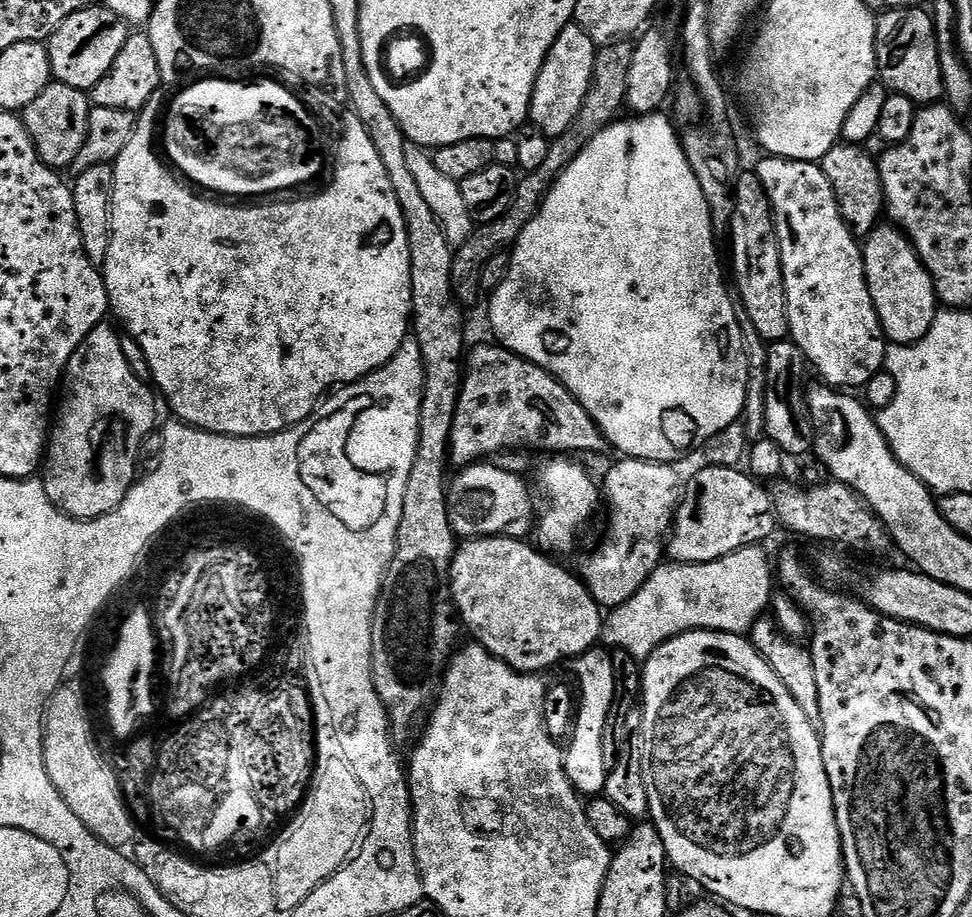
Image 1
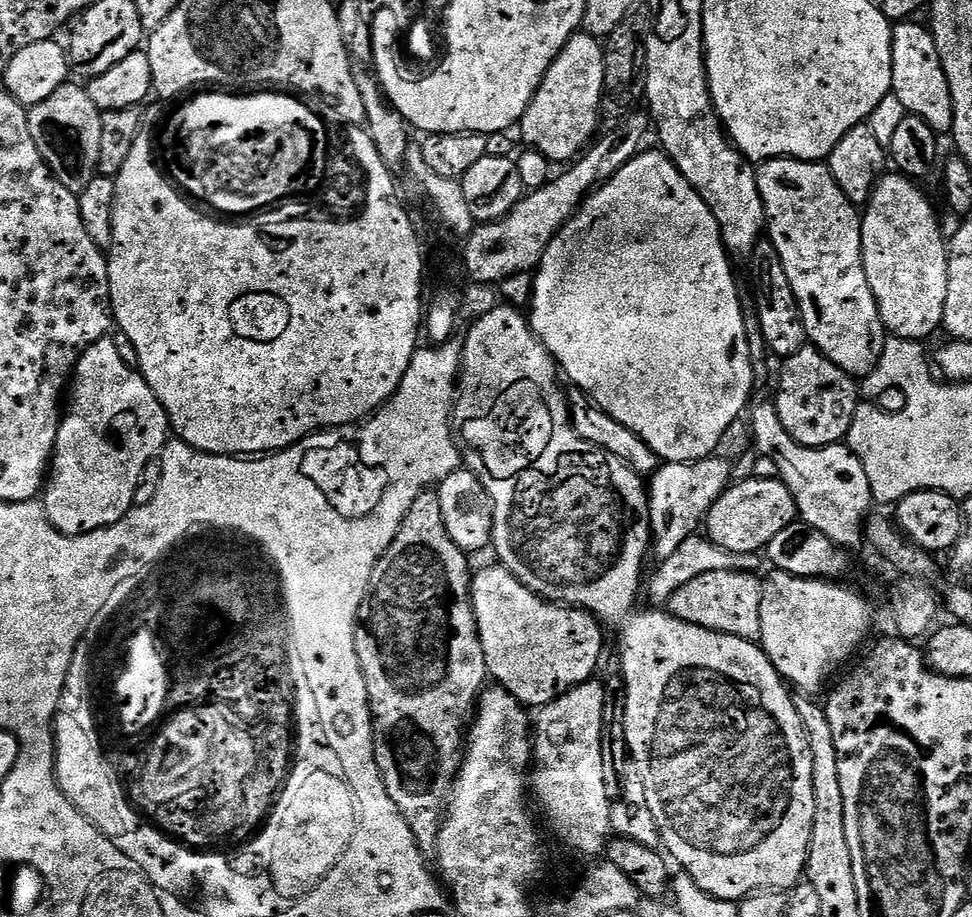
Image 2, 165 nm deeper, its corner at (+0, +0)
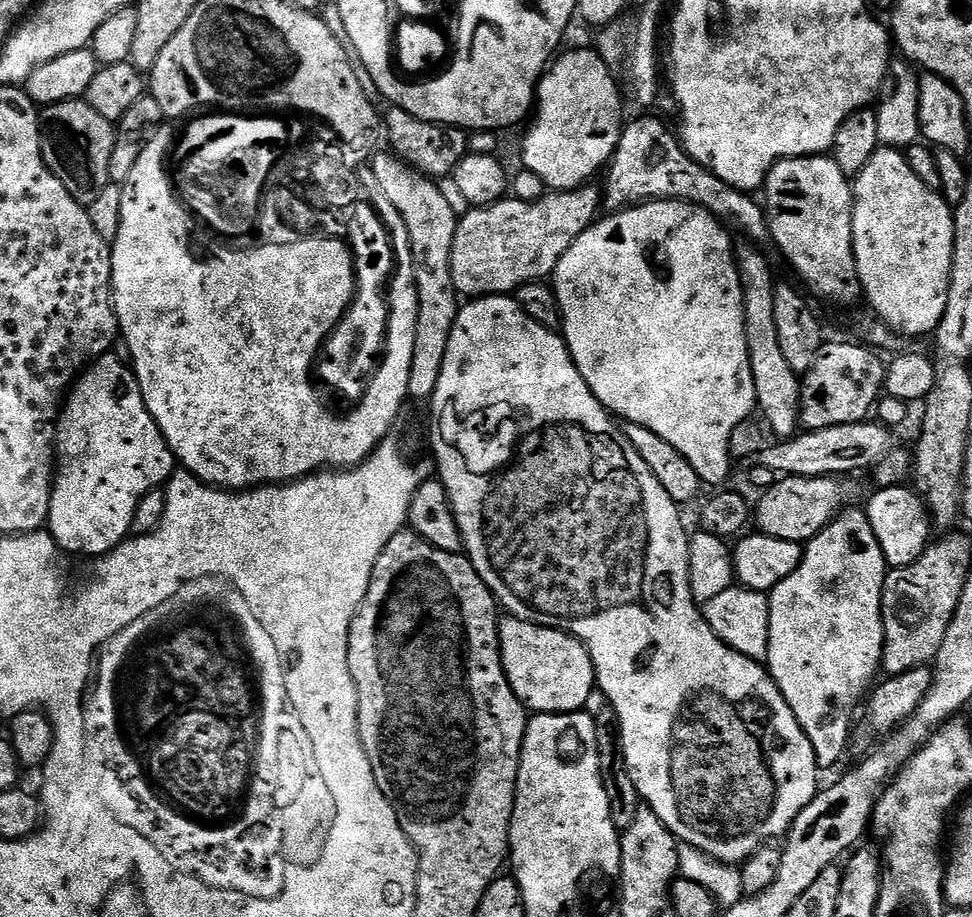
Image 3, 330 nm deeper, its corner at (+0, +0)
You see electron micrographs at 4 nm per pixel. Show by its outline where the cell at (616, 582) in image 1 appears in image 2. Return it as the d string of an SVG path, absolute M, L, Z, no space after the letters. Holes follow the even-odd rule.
M709 458L690 464L664 462L652 473L647 485L648 517L652 527L650 552L657 561L670 558L682 542L701 531L702 525L708 519L710 506L732 480L732 467L729 461Z

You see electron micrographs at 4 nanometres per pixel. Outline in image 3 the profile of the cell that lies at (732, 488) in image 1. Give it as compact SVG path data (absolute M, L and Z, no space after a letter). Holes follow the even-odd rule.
M786 476L777 479L776 484L759 493L760 501L754 504L754 524L763 535L770 538L782 538L801 546L814 539L834 517L839 516L845 507L843 479L834 476Z

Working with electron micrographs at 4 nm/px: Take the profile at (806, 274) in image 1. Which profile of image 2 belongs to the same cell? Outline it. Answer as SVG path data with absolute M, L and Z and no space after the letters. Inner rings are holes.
M777 158L765 160L759 165L756 181L764 203L766 236L780 255L786 278L790 278L790 290L798 302L802 322L811 347L816 348L834 366L853 378L871 377L882 358L886 329L878 314L870 282L866 282L864 255L862 254L861 213L842 194L838 182L832 177L827 163Z

